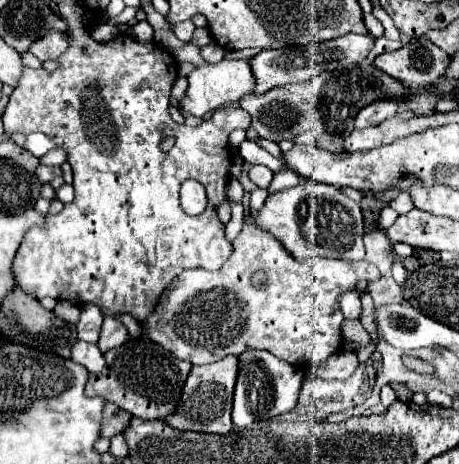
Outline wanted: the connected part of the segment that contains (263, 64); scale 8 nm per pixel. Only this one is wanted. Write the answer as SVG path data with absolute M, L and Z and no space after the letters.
M344 34L340 38L320 42L320 44L292 46L292 48L280 48L280 50L262 50L248 60L248 64L252 66L252 74L256 78L254 92L262 94L262 92L268 92L270 88L276 88L276 86L282 86L282 84L306 82L320 72L332 72L332 70L340 70L340 68L358 64L358 62L366 60L372 44L374 44L372 36Z

